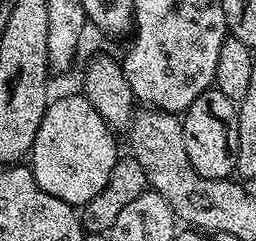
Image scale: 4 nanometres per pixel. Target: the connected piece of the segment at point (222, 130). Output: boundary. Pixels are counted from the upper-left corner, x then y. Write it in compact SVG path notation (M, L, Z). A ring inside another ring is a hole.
M217 88L206 90L181 115L184 149L200 176L230 178L238 169L238 108L235 99Z

